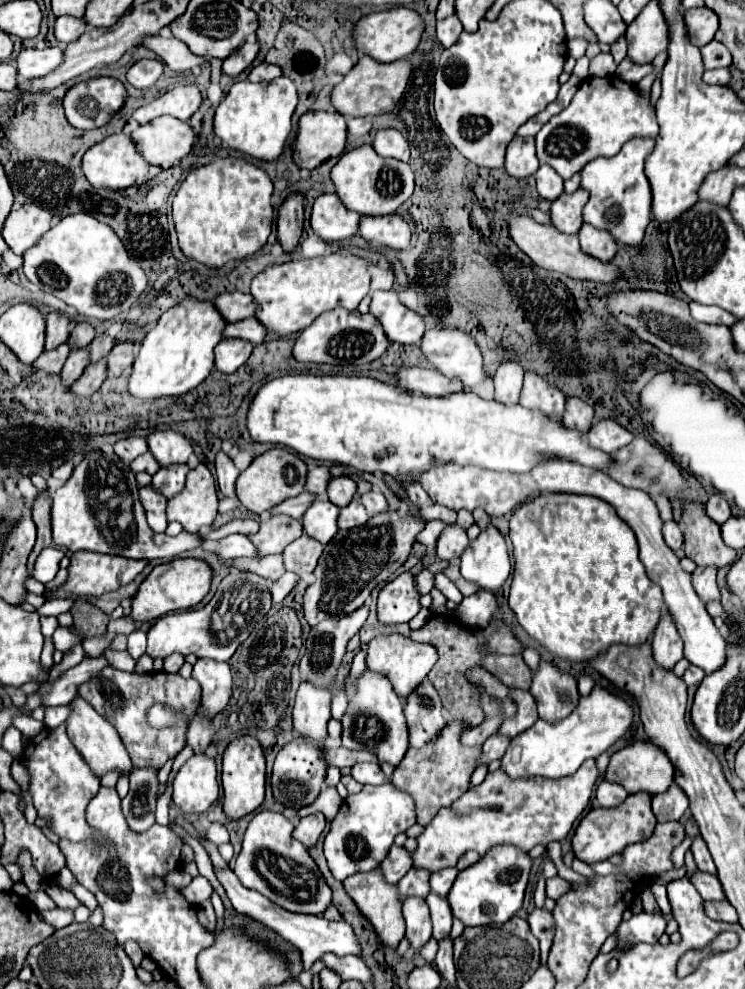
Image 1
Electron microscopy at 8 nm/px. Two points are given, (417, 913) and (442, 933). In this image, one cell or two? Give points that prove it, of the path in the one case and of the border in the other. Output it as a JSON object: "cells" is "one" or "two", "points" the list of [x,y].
{"cells":"two","points":[[425,898],[427,908],[429,909],[431,924],[433,925],[432,937]]}

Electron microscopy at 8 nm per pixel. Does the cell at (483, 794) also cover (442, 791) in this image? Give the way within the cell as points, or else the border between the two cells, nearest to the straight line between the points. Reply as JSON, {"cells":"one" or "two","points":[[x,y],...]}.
{"cells":"two","points":[[425,826],[430,823],[442,807],[451,807],[454,801],[457,801],[471,788]]}

